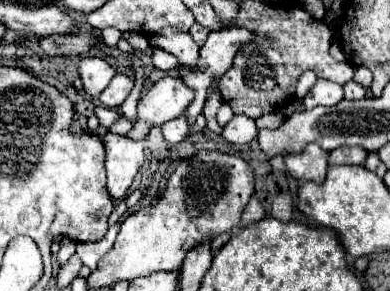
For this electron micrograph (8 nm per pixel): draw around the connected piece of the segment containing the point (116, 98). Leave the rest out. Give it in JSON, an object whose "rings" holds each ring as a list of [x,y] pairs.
{"rings":[[[117,73],[117,75],[111,79],[111,83],[105,87],[105,91],[99,95],[99,101],[101,101],[103,105],[111,107],[111,109],[113,109],[113,107],[119,107],[119,105],[127,99],[127,95],[131,93],[133,85],[135,85],[135,81],[133,81],[129,75]]]}

